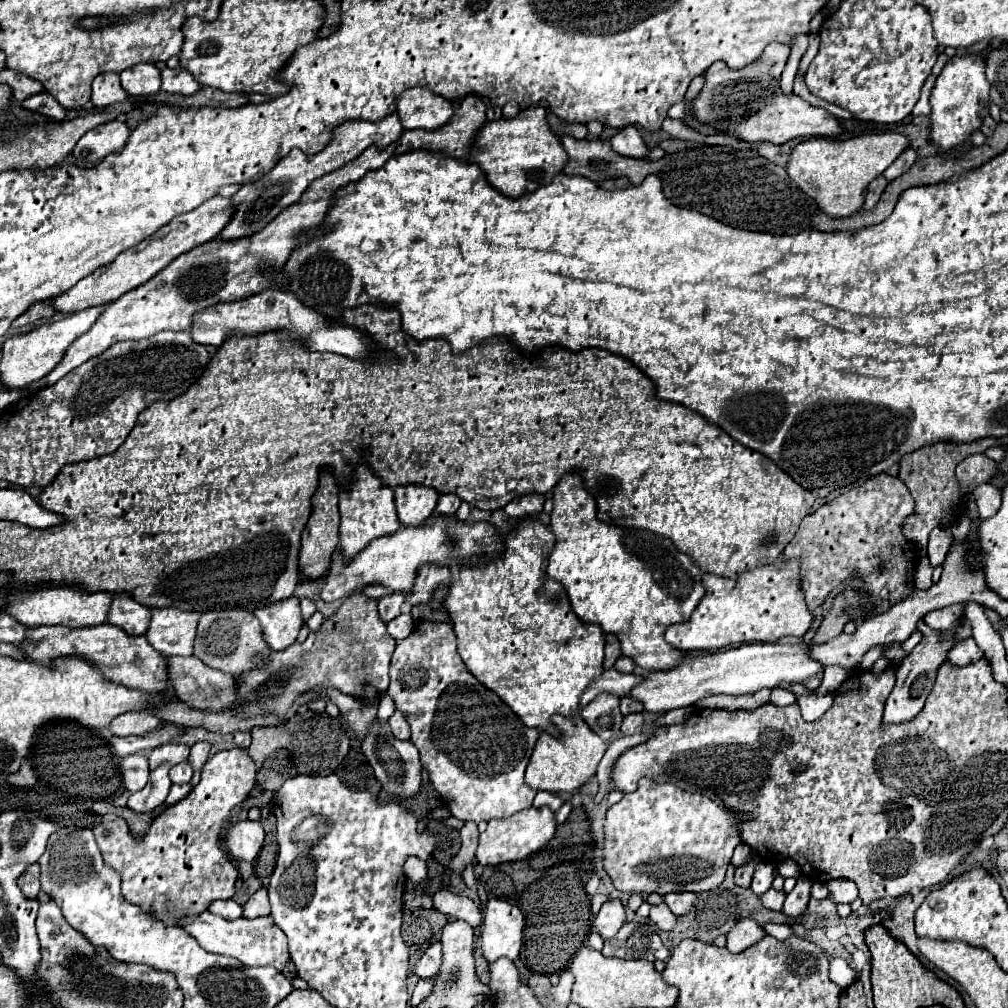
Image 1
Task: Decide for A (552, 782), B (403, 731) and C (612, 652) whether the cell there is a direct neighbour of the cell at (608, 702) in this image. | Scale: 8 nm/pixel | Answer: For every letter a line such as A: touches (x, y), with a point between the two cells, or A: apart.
A: touches (592, 729)
B: apart
C: apart

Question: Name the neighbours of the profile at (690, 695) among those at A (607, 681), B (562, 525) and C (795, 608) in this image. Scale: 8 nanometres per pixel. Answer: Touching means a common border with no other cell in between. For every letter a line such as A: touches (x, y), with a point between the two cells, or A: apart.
A: touches (632, 687)
B: touches (673, 668)
C: touches (735, 645)

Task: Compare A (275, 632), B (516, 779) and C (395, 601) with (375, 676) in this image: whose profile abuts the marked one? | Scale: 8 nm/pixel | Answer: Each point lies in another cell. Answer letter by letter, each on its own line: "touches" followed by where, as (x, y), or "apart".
A: touches (285, 648)
B: touches (389, 667)
C: touches (378, 614)

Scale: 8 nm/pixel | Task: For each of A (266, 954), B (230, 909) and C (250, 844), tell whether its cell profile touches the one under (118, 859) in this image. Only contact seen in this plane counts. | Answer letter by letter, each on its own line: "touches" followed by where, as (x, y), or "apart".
A: touches (192, 915)
B: touches (218, 899)
C: touches (223, 845)

